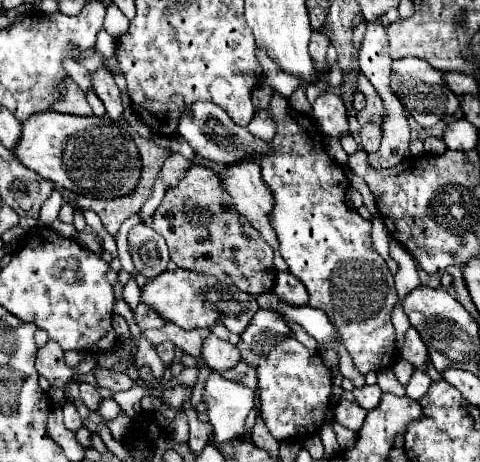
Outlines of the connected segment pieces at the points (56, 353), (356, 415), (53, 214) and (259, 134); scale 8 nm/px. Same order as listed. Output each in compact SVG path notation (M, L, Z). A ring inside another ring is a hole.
M48 342L44 348L38 350L36 356L36 370L40 376L45 377L52 388L66 388L70 376L73 376L72 369L64 362L64 350L56 342Z
M340 400L336 406L336 416L334 420L354 432L358 432L364 424L366 418L366 410L360 408L356 402L348 402L348 400Z
M54 190L52 196L42 204L42 208L40 208L40 216L38 216L38 222L40 222L42 226L50 226L50 224L58 218L58 210L60 210L62 204L64 204L62 194L60 194L58 190Z
M268 110L256 112L254 118L252 118L252 122L248 124L248 130L250 130L252 136L268 142L272 138L272 132L274 132L274 124L272 124L272 120L268 116Z

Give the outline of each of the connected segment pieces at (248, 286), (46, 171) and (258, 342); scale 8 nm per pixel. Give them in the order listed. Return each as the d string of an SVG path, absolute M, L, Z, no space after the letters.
M190 164L178 186L166 190L162 204L150 220L150 226L164 236L170 248L170 260L178 268L212 274L220 282L232 284L252 296L274 286L276 268L272 264L272 248L252 226L246 226L244 220L236 216L232 200L220 192L220 182L216 180L214 170Z
M54 110L36 112L22 122L22 136L14 158L56 186L88 198L118 198L132 192L140 174L140 160L130 134L120 122L96 116L72 116Z
M258 310L236 344L242 360L258 374L262 390L260 416L276 440L302 438L320 430L332 400L332 376L318 352L302 346L278 312Z

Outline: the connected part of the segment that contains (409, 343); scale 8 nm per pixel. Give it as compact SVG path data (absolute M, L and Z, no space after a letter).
M408 328L406 332L406 338L404 338L404 350L402 350L402 358L408 360L414 368L426 372L428 370L428 362L430 362L430 356L428 356L428 350L426 350L426 344L422 342L420 334L416 328Z

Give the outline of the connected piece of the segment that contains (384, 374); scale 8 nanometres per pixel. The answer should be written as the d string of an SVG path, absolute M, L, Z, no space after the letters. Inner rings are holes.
M384 368L384 370L378 372L378 386L382 388L382 392L394 392L396 396L404 396L406 394L406 386L402 386L396 380L392 368Z

